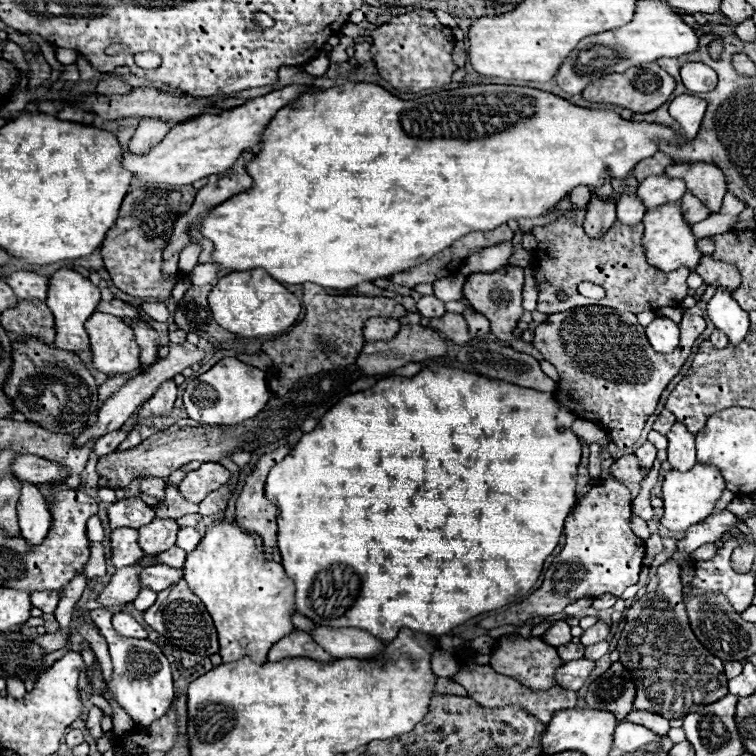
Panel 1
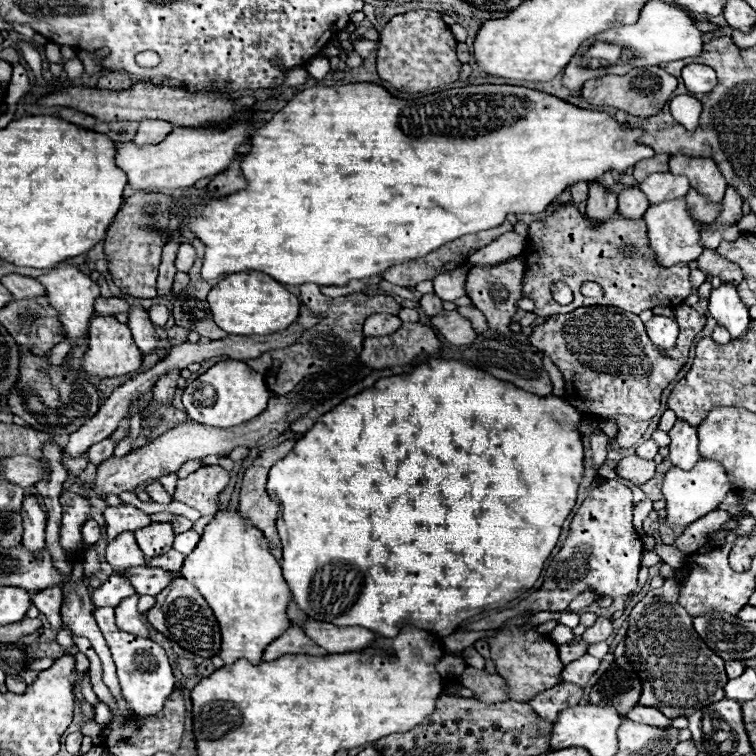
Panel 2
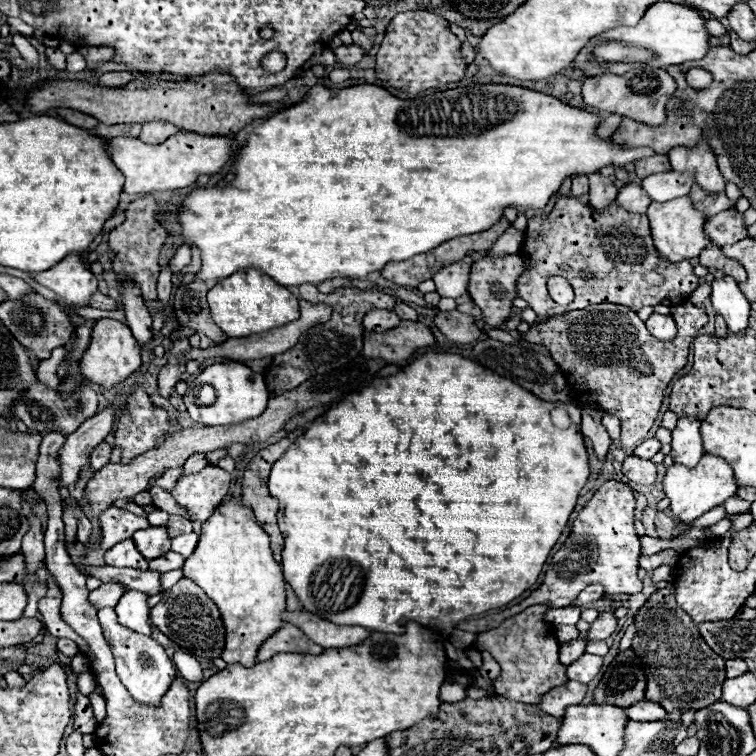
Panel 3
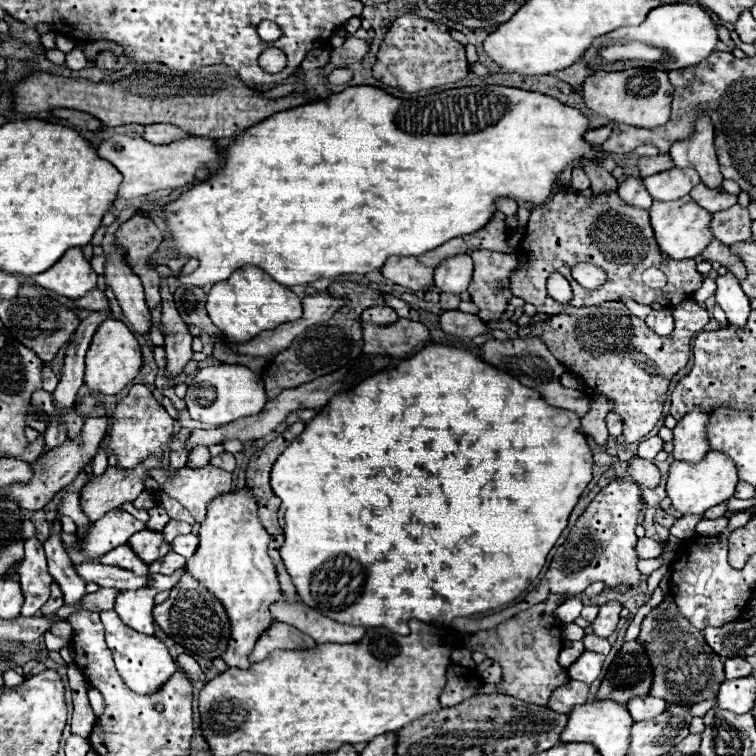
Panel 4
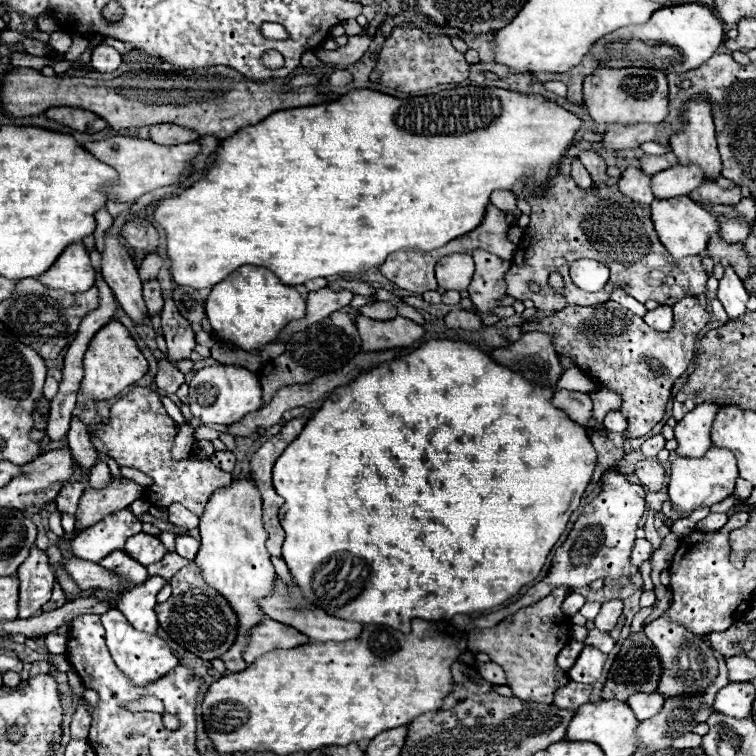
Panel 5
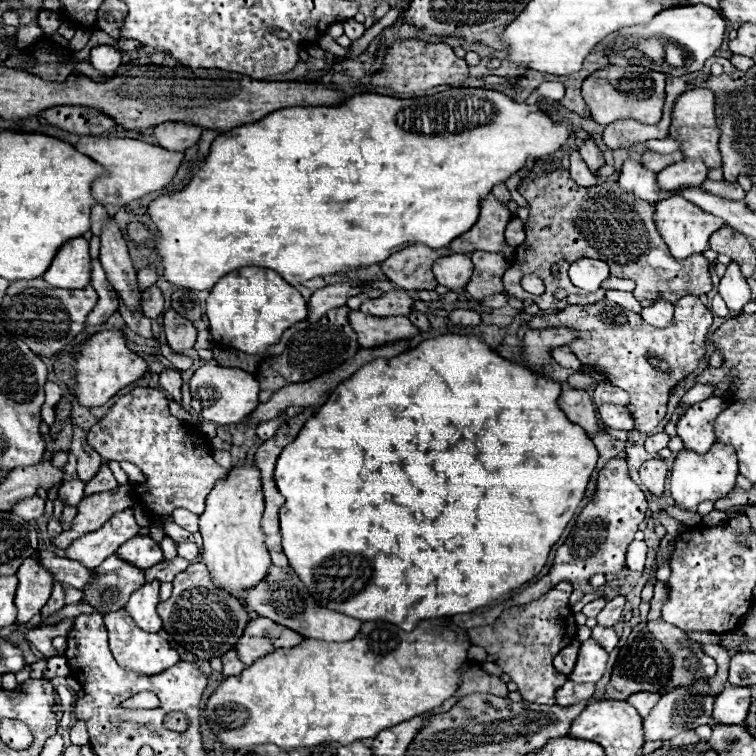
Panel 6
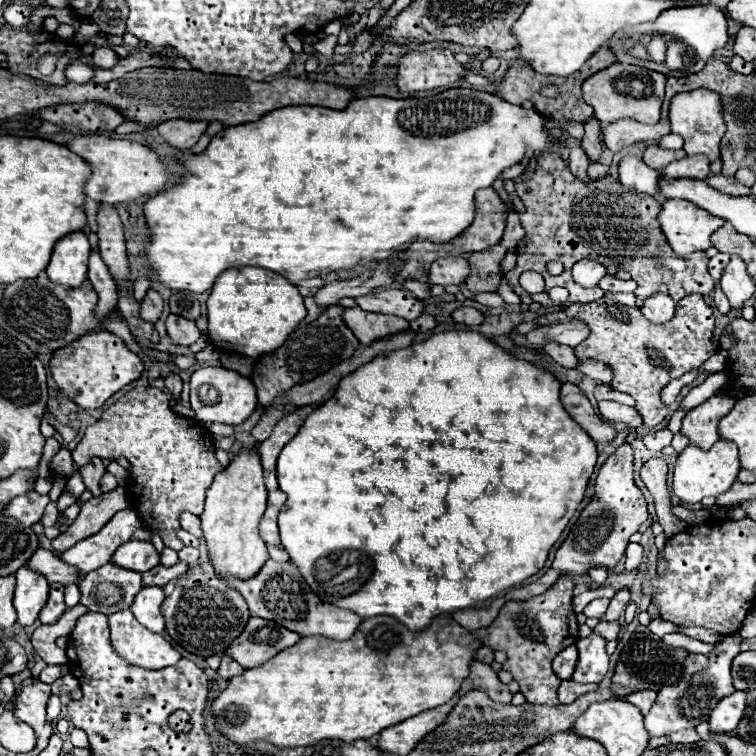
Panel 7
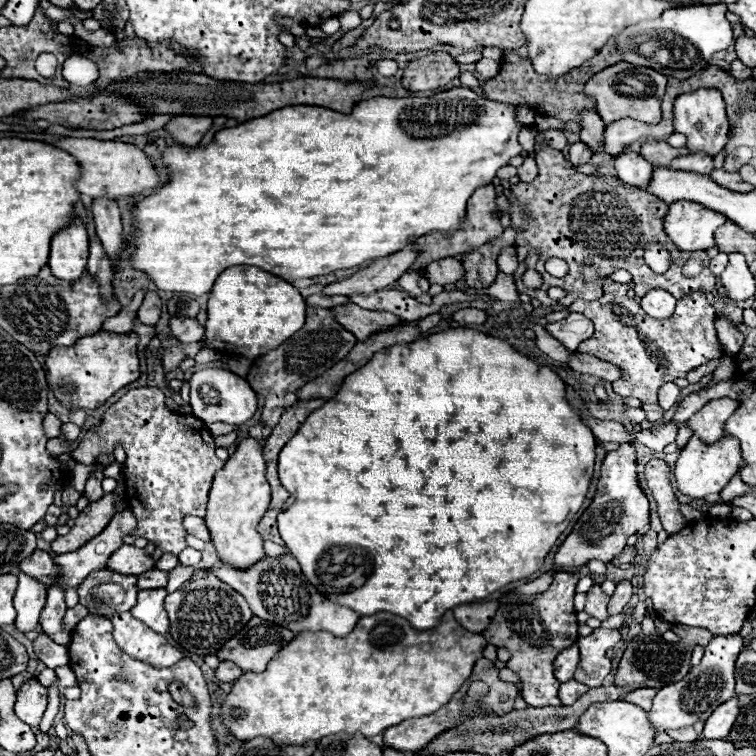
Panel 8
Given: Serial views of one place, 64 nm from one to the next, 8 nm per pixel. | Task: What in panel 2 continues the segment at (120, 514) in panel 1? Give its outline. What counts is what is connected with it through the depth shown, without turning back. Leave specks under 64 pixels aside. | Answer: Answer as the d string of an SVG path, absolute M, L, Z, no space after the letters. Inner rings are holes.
M130 504L108 506L104 510L104 520L106 520L108 542L112 542L122 532L134 532L134 530L144 528L144 526L148 526L152 522L148 514L144 514L142 510L130 506Z

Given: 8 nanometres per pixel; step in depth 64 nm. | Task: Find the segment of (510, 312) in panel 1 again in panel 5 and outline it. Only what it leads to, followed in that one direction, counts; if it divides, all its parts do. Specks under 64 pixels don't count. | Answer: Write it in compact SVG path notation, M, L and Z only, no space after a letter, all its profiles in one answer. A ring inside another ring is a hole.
M486 250L472 252L472 258L476 262L476 272L468 286L468 294L480 312L490 314L496 308L496 302L506 296L506 282L502 276L508 272L510 262Z

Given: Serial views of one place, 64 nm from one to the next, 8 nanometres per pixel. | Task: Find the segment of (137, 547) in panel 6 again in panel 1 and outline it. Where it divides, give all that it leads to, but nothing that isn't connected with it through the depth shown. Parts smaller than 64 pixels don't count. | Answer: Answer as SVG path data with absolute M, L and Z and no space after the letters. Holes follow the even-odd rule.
M156 518L154 522L146 524L146 528L138 528L138 542L146 556L156 556L166 552L176 542L178 524L170 518Z

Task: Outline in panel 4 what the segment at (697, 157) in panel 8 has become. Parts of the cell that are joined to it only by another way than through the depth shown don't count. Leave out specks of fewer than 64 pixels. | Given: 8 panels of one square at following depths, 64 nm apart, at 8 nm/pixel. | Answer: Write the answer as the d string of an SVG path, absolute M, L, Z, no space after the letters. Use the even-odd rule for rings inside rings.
M672 168L670 172L658 172L658 176L644 178L644 184L654 200L670 202L686 196L700 184L700 176L694 168Z

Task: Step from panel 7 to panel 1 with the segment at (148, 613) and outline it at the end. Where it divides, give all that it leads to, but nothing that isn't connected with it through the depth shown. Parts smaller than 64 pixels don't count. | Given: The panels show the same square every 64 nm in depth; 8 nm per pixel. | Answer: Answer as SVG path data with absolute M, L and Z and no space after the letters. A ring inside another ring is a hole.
M128 610L116 612L112 618L112 626L116 628L118 634L122 634L126 638L146 638L148 636L148 632L142 628L142 624L138 624Z

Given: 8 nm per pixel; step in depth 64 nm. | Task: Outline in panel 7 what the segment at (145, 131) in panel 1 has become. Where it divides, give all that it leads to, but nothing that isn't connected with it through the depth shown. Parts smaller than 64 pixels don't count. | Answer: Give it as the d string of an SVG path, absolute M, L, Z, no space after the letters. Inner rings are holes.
M172 118L158 126L160 136L178 150L192 148L198 138L206 132L208 124L204 120L184 120L184 118Z

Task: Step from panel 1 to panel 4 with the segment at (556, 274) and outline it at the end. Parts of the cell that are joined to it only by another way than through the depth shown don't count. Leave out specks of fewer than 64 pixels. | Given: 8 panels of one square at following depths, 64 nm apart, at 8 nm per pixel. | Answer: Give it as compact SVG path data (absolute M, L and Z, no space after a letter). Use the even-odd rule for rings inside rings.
M558 184L554 198L548 202L534 206L524 238L516 248L518 268L510 276L510 288L512 294L522 298L524 302L530 302L536 306L538 312L544 314L556 314L562 312L564 306L596 306L602 302L618 300L620 296L628 296L640 304L652 304L660 302L662 306L674 306L682 300L690 298L692 292L696 292L704 276L696 270L696 260L682 260L682 262L670 262L664 258L662 250L658 248L654 240L654 232L650 226L648 212L642 212L642 208L634 208L618 198L616 192L604 192L600 196L586 196L582 192L576 192L572 184ZM528 234L528 236L526 236ZM578 262L590 262L598 264L606 270L608 278L606 284L598 290L584 290L578 286L578 282L572 278L570 268ZM666 262L666 286L690 286L690 288L650 288L642 282L642 272L656 266L660 268ZM688 262L688 266L686 266ZM680 264L682 264L682 278L680 278ZM688 268L688 272L686 272ZM552 272L560 272L572 286L572 298L566 304L558 304L548 292L546 292L546 278Z

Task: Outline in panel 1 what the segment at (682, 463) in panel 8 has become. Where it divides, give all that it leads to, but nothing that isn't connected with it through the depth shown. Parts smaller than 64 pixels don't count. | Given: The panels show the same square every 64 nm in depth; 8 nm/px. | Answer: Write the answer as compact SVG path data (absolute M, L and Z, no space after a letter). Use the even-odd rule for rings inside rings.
M696 464L688 472L670 470L662 482L664 516L660 518L660 524L674 532L686 532L686 528L702 522L704 518L708 518L712 514L712 510L724 490L726 490L726 482L724 482L722 474L718 472L718 468L712 464Z

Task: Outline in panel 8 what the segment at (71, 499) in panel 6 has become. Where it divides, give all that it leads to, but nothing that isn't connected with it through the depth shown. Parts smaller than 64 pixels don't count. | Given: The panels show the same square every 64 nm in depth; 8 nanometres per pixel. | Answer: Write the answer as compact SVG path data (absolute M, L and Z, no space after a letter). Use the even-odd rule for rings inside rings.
M76 464L72 468L72 486L78 490L78 492L84 492L84 484L86 480L90 478L90 474L96 470L96 464Z

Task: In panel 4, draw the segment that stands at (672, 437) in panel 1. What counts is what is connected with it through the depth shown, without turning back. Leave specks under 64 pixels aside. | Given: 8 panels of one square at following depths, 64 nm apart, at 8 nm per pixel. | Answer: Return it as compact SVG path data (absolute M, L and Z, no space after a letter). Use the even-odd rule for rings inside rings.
M694 410L678 420L674 428L674 458L686 462L698 462L710 450L706 440L706 426L712 412Z

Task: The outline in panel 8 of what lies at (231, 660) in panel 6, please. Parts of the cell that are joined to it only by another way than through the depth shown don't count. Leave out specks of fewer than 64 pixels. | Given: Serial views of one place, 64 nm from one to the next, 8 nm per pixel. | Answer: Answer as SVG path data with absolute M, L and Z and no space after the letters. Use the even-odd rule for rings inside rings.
M220 662L220 666L216 668L216 678L220 682L234 682L238 680L238 676L242 676L244 672L236 666L236 664L230 664L230 662Z

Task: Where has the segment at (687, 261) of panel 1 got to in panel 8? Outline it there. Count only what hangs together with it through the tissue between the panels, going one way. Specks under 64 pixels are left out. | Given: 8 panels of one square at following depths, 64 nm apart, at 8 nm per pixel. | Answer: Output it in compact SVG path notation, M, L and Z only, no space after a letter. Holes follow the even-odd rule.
M682 200L668 206L664 230L672 238L672 242L684 252L708 250L716 246L714 230L726 220L728 218L720 212L704 208L702 204Z

